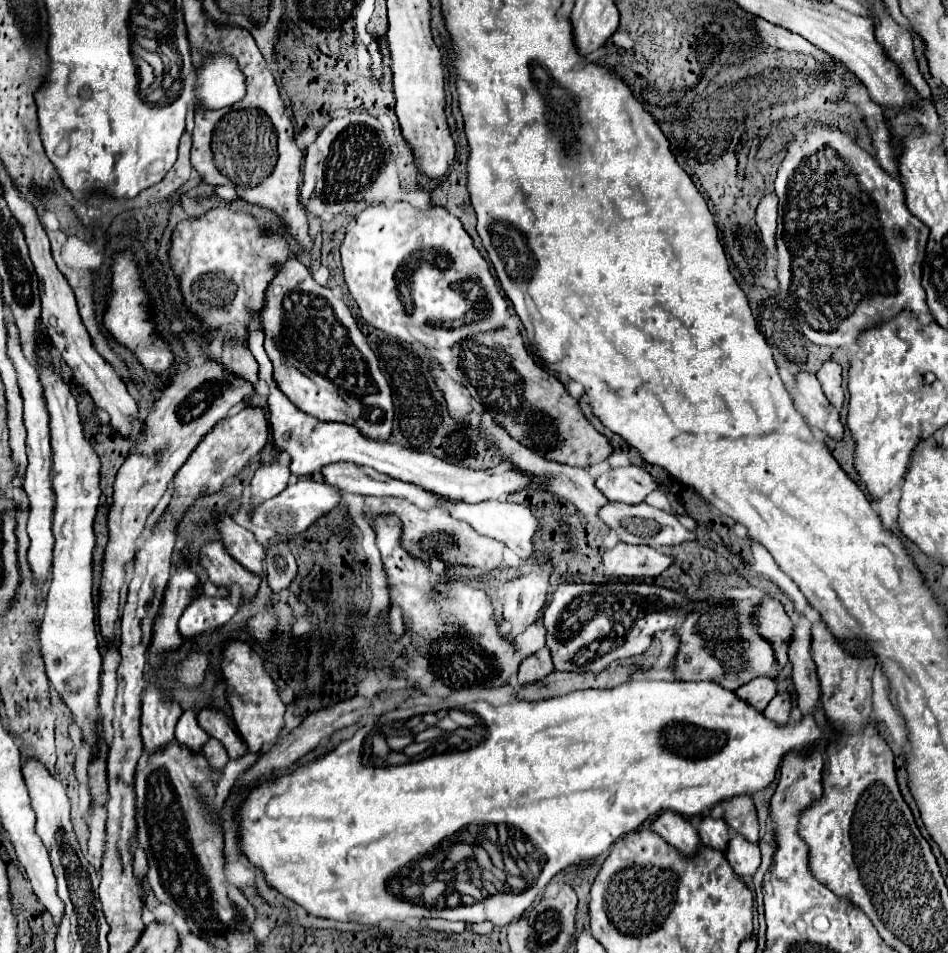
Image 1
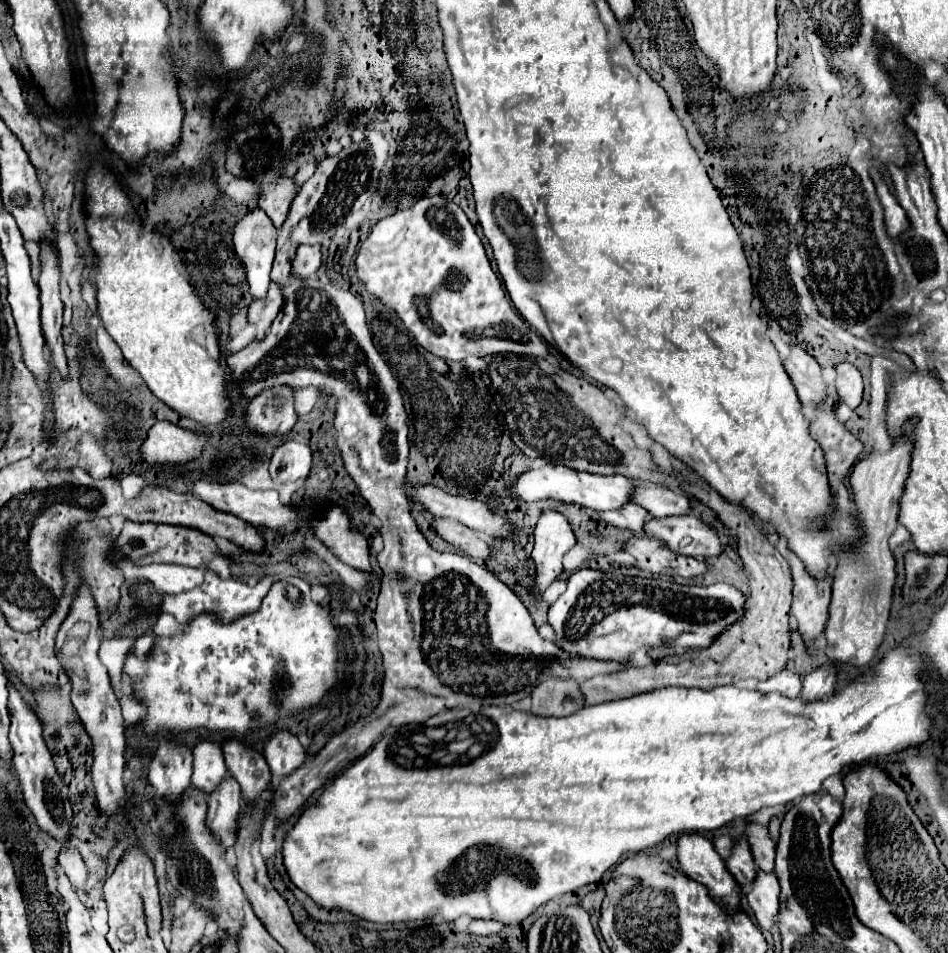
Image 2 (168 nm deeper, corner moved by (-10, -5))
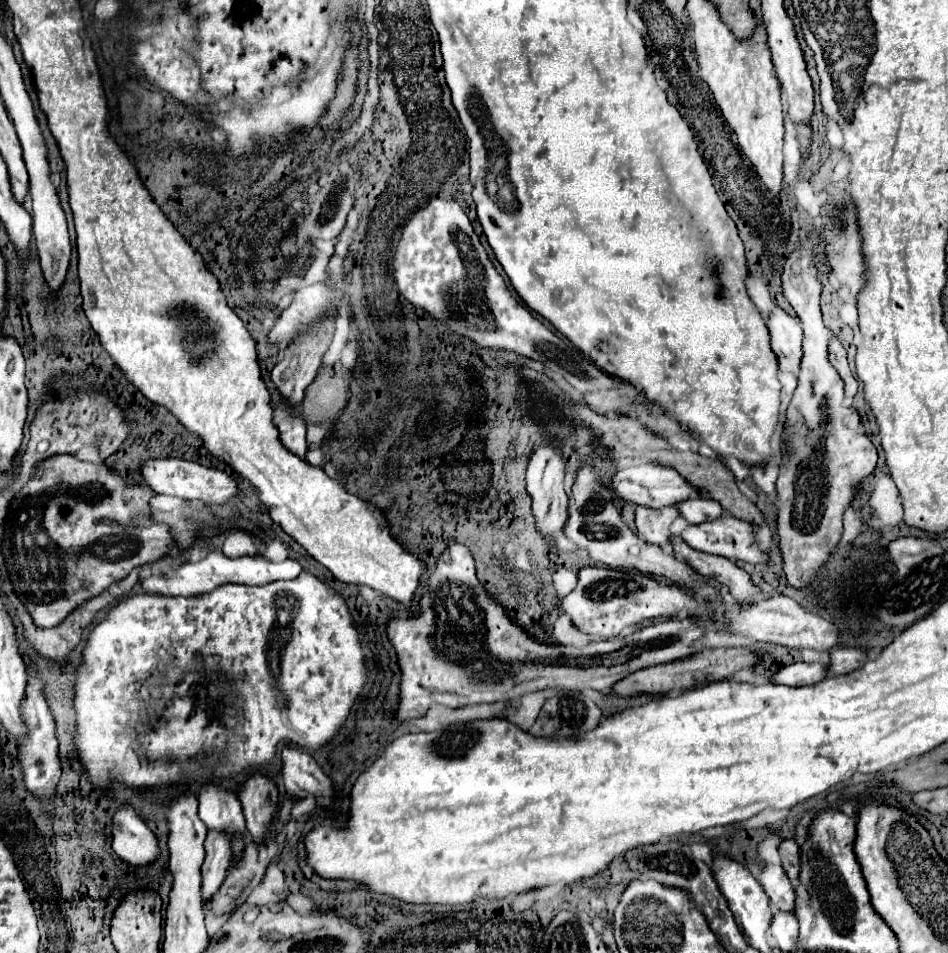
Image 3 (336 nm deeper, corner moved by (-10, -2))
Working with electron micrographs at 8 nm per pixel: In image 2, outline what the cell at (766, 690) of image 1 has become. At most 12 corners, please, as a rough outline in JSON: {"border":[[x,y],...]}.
{"border":[[789,669],[761,681],[763,693],[777,691],[799,697],[803,687],[799,673]]}

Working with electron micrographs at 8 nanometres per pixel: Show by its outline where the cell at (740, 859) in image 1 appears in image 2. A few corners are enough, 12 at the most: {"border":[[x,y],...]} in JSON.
{"border":[[759,871],[747,893],[759,925],[775,929],[779,881]]}

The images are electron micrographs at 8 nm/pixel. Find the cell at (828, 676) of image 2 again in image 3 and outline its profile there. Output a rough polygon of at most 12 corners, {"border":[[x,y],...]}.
{"border":[[833,648],[827,672],[849,674],[865,660],[859,648]]}

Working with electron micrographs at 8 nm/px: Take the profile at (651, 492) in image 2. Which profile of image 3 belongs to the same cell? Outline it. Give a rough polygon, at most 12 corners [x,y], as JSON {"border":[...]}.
{"border":[[691,498],[675,504],[689,524],[723,514],[715,500]]}

